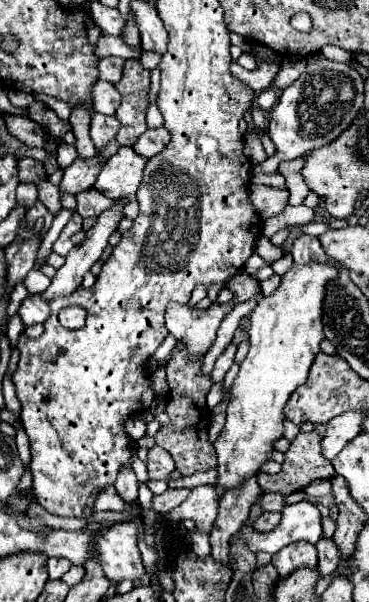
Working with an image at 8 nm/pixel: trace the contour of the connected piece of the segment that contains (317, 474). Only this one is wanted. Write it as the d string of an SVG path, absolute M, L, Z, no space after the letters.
M299 432L291 446L285 452L281 472L277 474L259 474L259 486L263 492L291 494L303 490L309 482L321 478L333 478L335 470L327 458L323 458L319 448L321 438L317 434Z

